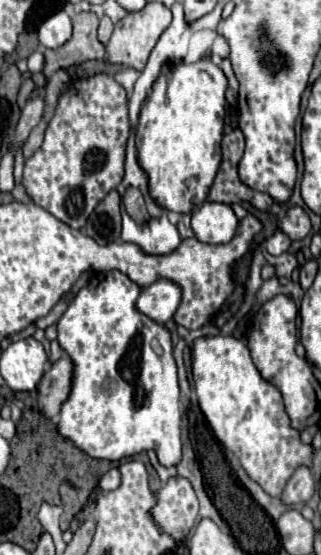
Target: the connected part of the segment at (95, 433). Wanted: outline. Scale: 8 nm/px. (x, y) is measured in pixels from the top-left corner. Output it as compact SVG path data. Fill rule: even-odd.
M119 270L95 274L85 288L69 304L67 312L57 322L57 340L61 348L69 354L75 364L73 388L69 400L61 408L59 432L73 440L81 450L91 458L121 460L132 457L149 448L155 449L159 464L169 468L177 466L183 456L182 416L183 406L180 400L177 366L171 352L171 334L165 326L155 324L135 308L139 296L139 286L129 280ZM97 282L115 282L111 304L105 310L105 316L97 320Z

